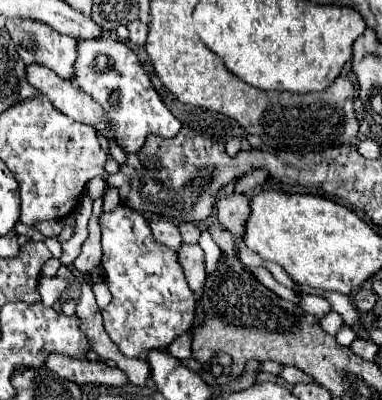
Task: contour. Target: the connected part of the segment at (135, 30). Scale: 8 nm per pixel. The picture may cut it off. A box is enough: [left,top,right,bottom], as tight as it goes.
[127,19,149,47]

